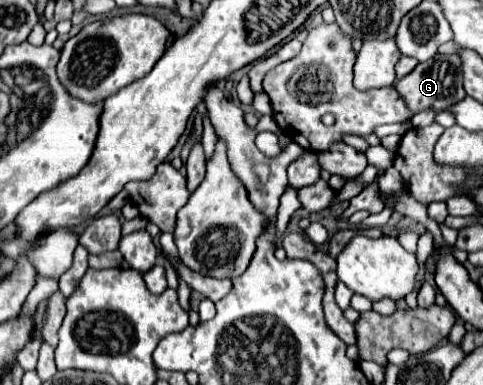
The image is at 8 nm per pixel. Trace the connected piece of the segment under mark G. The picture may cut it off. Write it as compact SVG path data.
M435 55L433 59L419 63L409 75L395 79L393 87L403 97L407 109L413 115L427 109L441 113L445 107L451 107L465 97L465 91L461 87L461 61L457 59L457 55Z

